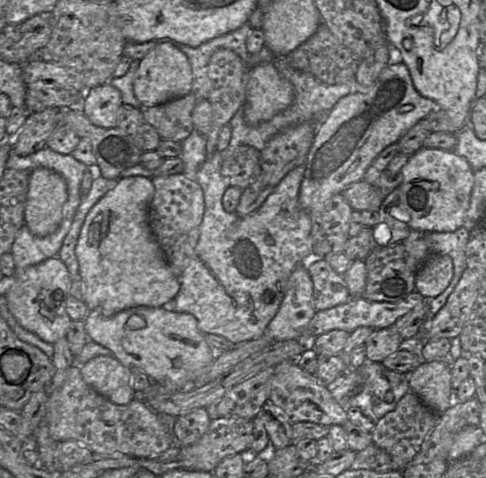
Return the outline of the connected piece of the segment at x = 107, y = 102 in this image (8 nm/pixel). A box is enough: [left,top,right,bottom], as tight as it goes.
[82,84,122,127]

